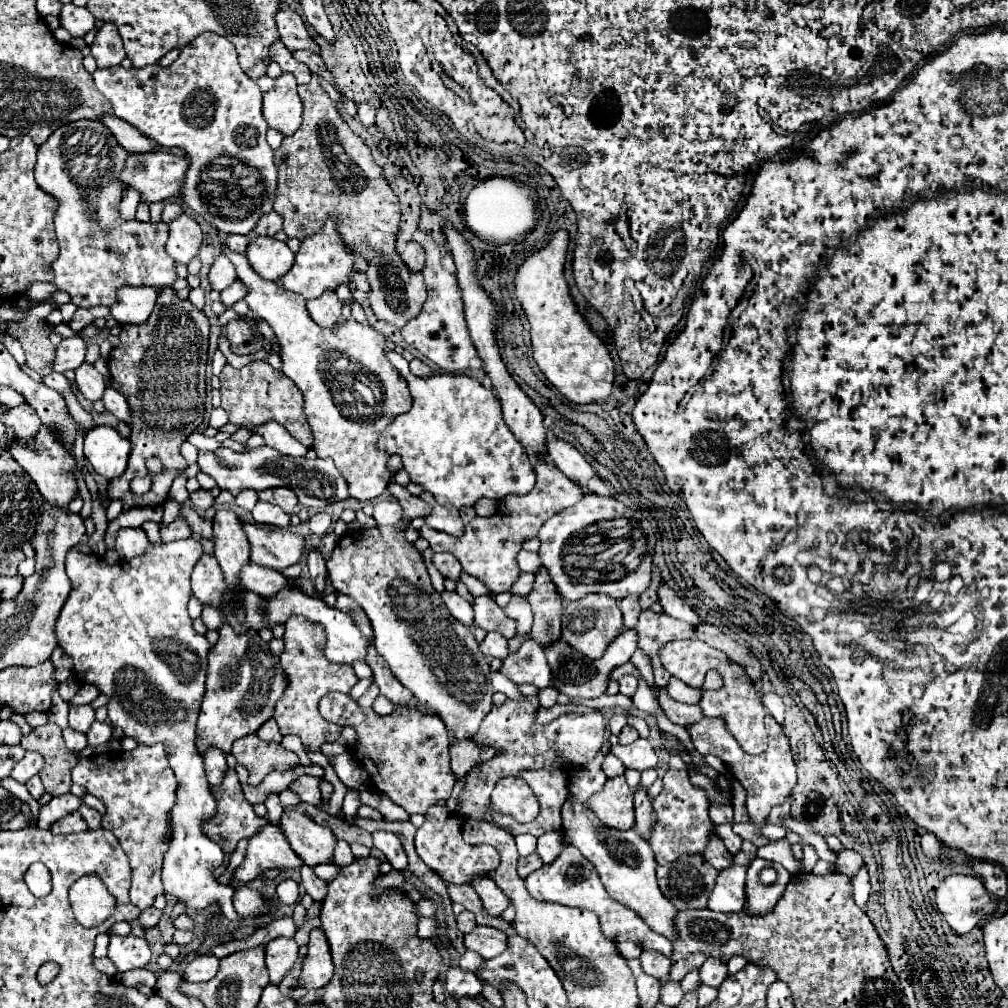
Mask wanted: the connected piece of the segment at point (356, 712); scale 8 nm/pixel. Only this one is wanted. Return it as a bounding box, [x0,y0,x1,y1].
[319,692,455,814]

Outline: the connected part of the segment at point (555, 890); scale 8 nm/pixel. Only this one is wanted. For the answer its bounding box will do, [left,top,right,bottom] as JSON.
[525,846,671,956]

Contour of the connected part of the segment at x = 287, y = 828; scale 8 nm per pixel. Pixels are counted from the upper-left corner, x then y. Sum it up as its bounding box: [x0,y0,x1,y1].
[277,810,335,866]

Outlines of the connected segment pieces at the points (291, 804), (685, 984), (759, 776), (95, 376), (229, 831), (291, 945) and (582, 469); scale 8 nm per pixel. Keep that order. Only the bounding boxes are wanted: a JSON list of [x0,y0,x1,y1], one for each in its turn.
[[279,788,301,808],[681,970,701,992],[685,716,797,830],[75,362,105,402],[203,768,267,846],[265,938,297,984],[547,440,597,488]]

